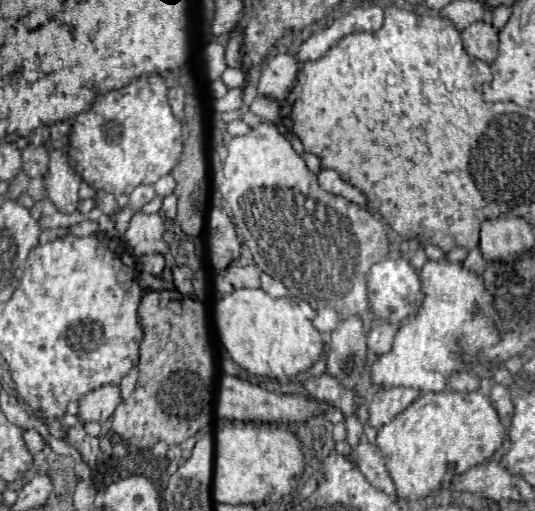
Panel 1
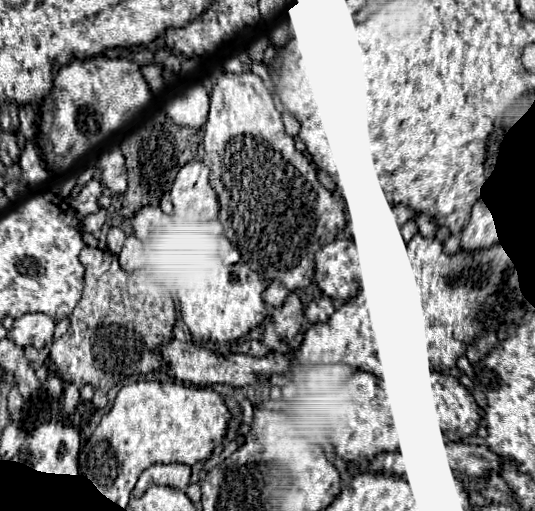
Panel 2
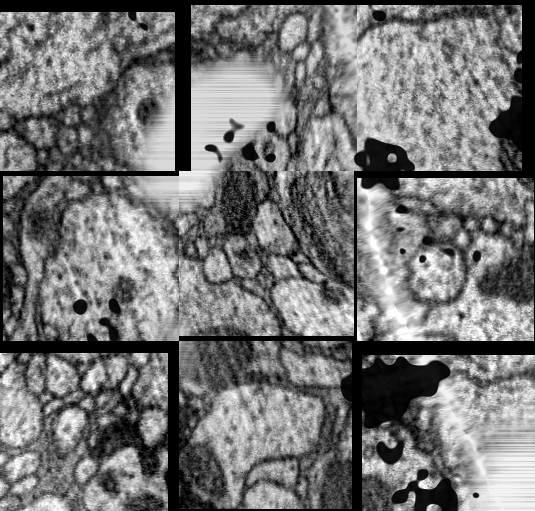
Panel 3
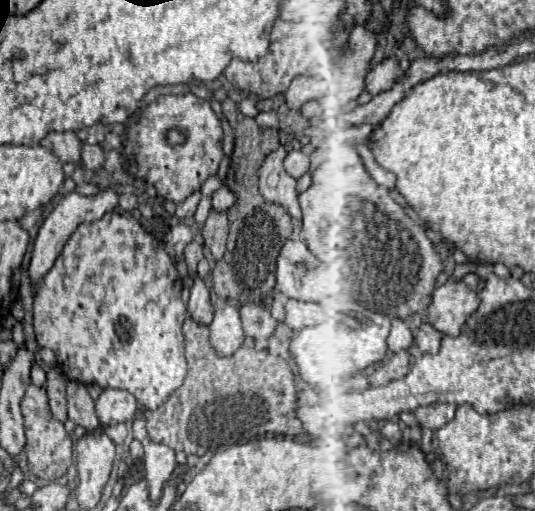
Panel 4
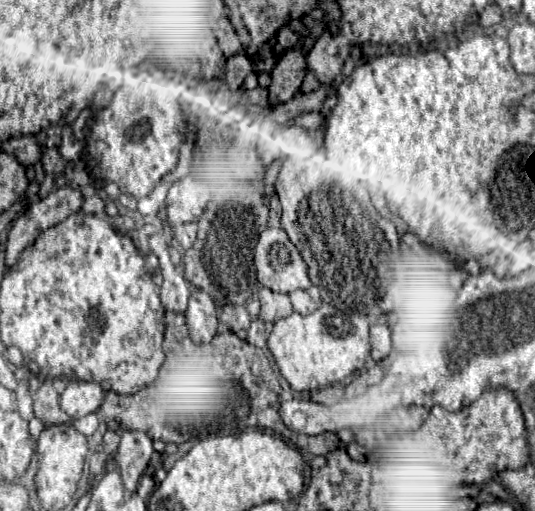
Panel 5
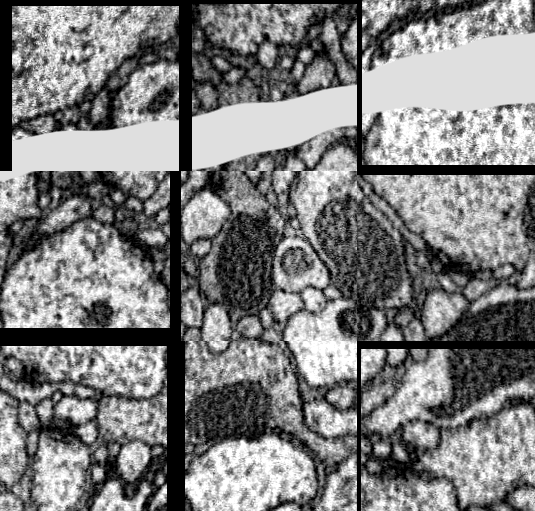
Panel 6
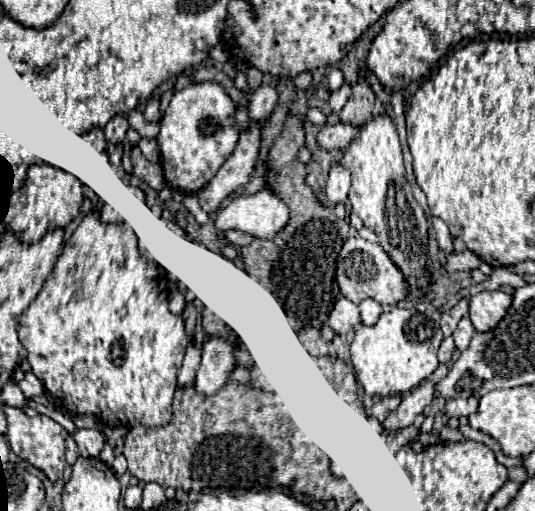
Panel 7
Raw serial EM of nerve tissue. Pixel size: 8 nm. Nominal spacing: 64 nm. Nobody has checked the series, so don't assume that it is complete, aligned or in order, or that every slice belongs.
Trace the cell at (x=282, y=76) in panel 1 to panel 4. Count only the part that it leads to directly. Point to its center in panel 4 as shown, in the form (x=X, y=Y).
(x=382, y=79)

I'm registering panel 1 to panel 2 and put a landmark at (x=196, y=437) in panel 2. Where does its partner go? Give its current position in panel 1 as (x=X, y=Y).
(x=263, y=480)

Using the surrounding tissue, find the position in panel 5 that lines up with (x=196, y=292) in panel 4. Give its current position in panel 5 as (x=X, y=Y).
(x=169, y=279)

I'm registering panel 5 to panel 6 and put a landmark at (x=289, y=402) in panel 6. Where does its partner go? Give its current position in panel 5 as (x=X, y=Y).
(x=272, y=403)

